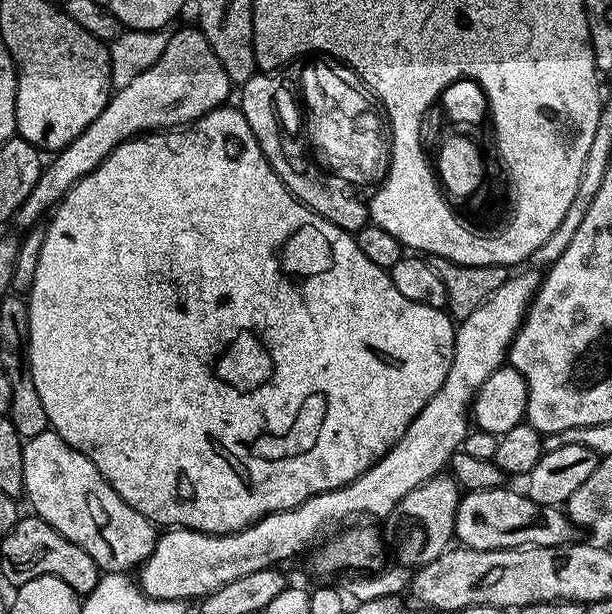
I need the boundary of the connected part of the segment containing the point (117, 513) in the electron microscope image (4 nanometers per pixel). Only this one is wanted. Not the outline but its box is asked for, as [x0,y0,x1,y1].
[22,430,156,574]

